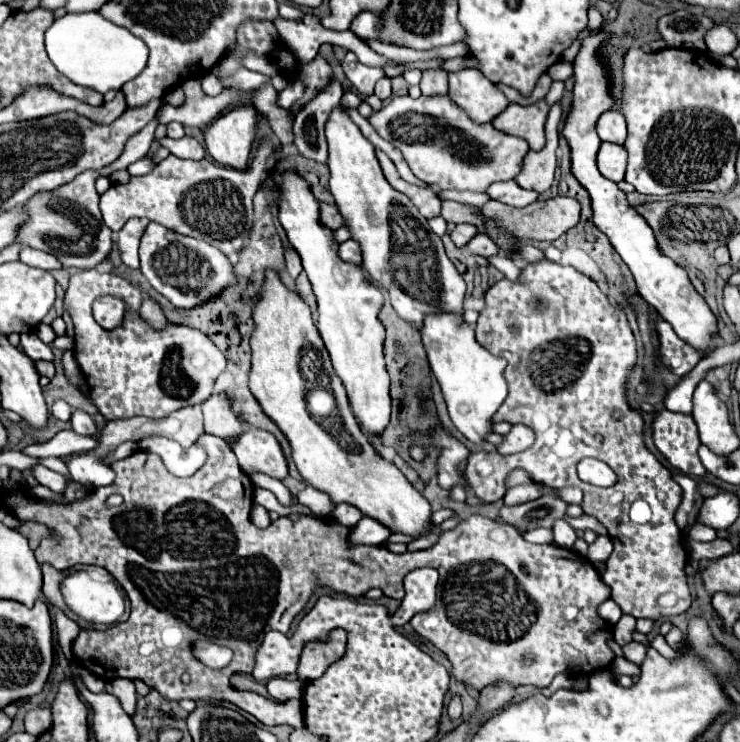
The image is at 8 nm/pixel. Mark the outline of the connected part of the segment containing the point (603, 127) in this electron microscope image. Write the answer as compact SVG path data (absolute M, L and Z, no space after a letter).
M607 111L599 117L597 121L597 135L601 141L617 143L623 145L627 137L627 125L625 125L625 115L621 111Z

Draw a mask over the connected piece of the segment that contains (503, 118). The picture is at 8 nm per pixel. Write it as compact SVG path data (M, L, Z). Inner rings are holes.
M545 99L537 101L529 107L511 103L501 115L497 115L493 119L493 127L503 133L525 139L531 149L543 149L543 145L545 145L543 127L545 127L547 113L549 113L549 107L547 107Z

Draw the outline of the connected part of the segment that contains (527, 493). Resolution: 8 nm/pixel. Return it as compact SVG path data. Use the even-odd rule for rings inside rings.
M521 483L521 485L507 489L503 503L505 505L519 505L519 503L535 501L535 499L539 499L539 495L541 495L541 489L535 483Z

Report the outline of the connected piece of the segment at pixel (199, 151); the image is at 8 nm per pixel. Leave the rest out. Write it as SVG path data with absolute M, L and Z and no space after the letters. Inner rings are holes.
M187 135L181 137L179 141L173 141L173 139L165 137L165 139L161 139L161 145L167 147L173 155L183 157L183 159L203 159L205 157L203 145L197 139L187 137Z

